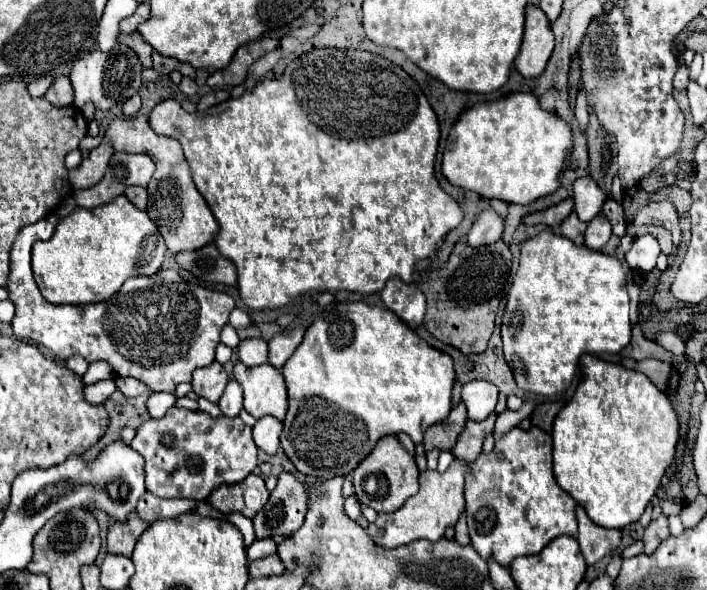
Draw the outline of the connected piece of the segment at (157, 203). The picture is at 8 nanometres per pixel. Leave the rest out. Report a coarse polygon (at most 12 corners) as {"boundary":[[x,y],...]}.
{"boundary":[[146,115],[116,119],[116,151],[156,163],[148,217],[172,255],[202,249],[218,221],[182,145]]}

